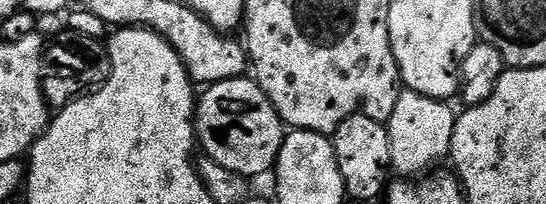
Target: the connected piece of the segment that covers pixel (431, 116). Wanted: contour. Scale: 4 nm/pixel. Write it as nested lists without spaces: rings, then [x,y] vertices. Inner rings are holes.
[[[409,90],[399,92],[396,98],[396,110],[392,110],[386,124],[392,150],[390,167],[399,177],[421,177],[438,166],[433,164],[445,161],[449,157],[456,119],[456,112],[450,107],[451,105],[445,100],[433,100],[424,94],[416,94]]]

